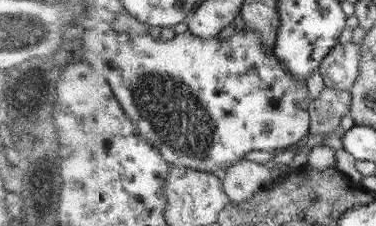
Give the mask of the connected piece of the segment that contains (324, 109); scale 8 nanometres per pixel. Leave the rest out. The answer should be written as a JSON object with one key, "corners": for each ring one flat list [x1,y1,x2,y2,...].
{"corners":[[327,87,321,97,312,102,310,133,331,133,340,130,342,117,350,111,350,99,350,91]]}

